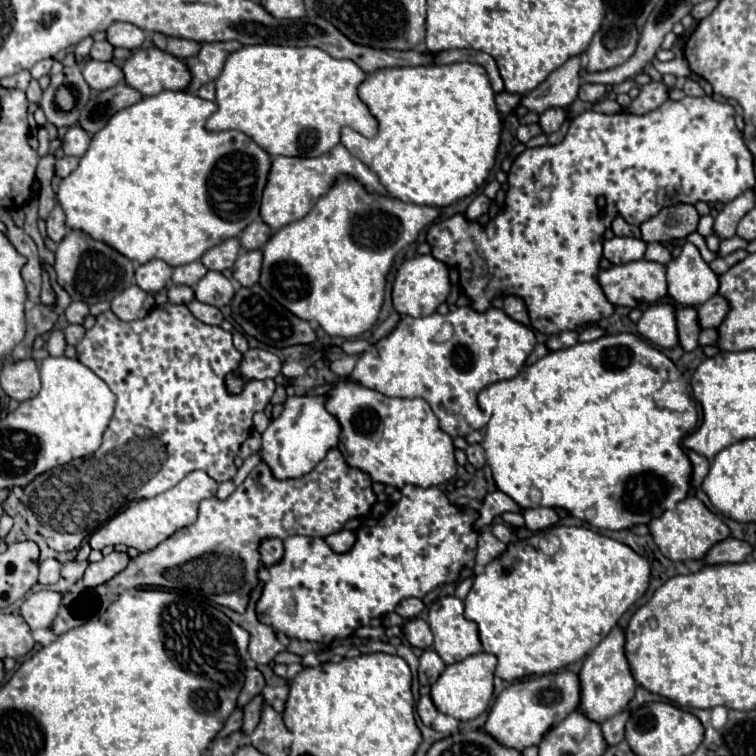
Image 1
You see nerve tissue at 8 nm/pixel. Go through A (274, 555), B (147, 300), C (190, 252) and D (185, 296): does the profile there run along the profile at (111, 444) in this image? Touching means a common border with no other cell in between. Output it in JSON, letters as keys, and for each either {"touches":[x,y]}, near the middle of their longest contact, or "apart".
{"A":"apart","B":{"touches":[131,320]},"C":"apart","D":{"touches":[176,303]}}

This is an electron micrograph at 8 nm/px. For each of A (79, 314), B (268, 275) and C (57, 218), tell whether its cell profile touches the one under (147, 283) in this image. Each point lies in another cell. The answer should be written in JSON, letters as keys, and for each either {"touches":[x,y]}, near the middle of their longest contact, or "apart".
{"A":"apart","B":"apart","C":"apart"}

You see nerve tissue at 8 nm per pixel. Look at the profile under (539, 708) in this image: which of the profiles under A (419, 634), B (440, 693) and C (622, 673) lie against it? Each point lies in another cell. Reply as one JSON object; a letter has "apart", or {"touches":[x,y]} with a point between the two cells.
{"A":"apart","B":{"touches":[489,705]},"C":{"touches":[579,690]}}

